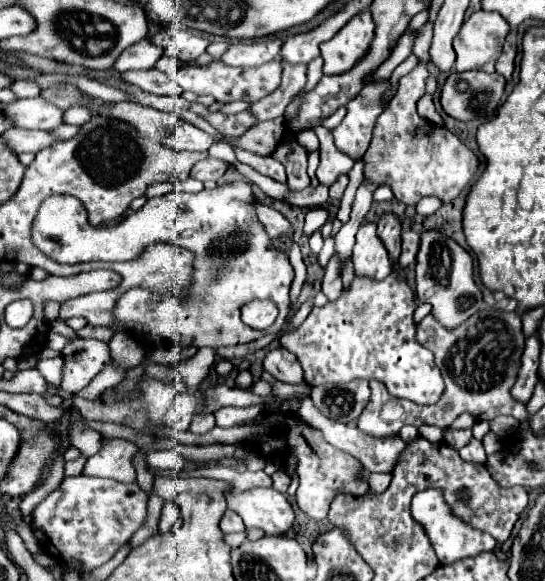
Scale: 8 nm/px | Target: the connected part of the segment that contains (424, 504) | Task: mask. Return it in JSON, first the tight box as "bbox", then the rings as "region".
{"bbox":[412,488,496,564],"region":[[[428,488],[428,490],[416,492],[414,500],[412,500],[412,516],[414,516],[414,520],[418,520],[418,524],[422,524],[426,536],[430,538],[430,542],[436,550],[440,564],[450,564],[450,562],[462,560],[466,556],[476,556],[480,552],[494,550],[494,546],[496,546],[496,540],[490,534],[472,528],[462,518],[456,518],[454,512],[450,512],[450,506],[446,506],[446,500],[444,500],[444,490],[440,490],[440,488]]]}

